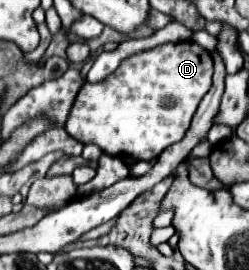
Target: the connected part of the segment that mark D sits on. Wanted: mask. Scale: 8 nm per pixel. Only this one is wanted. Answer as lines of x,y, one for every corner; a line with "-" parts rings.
179,41
179,43
163,43
147,51
139,51
121,61
121,65
107,75
99,83
85,83
81,93
75,99
75,105
69,113
65,131
83,145
97,145
103,153
113,157
135,157
143,161
155,159
163,149
177,143
185,129
189,129
189,121
211,87
213,75
213,59
207,49
197,45
195,41

